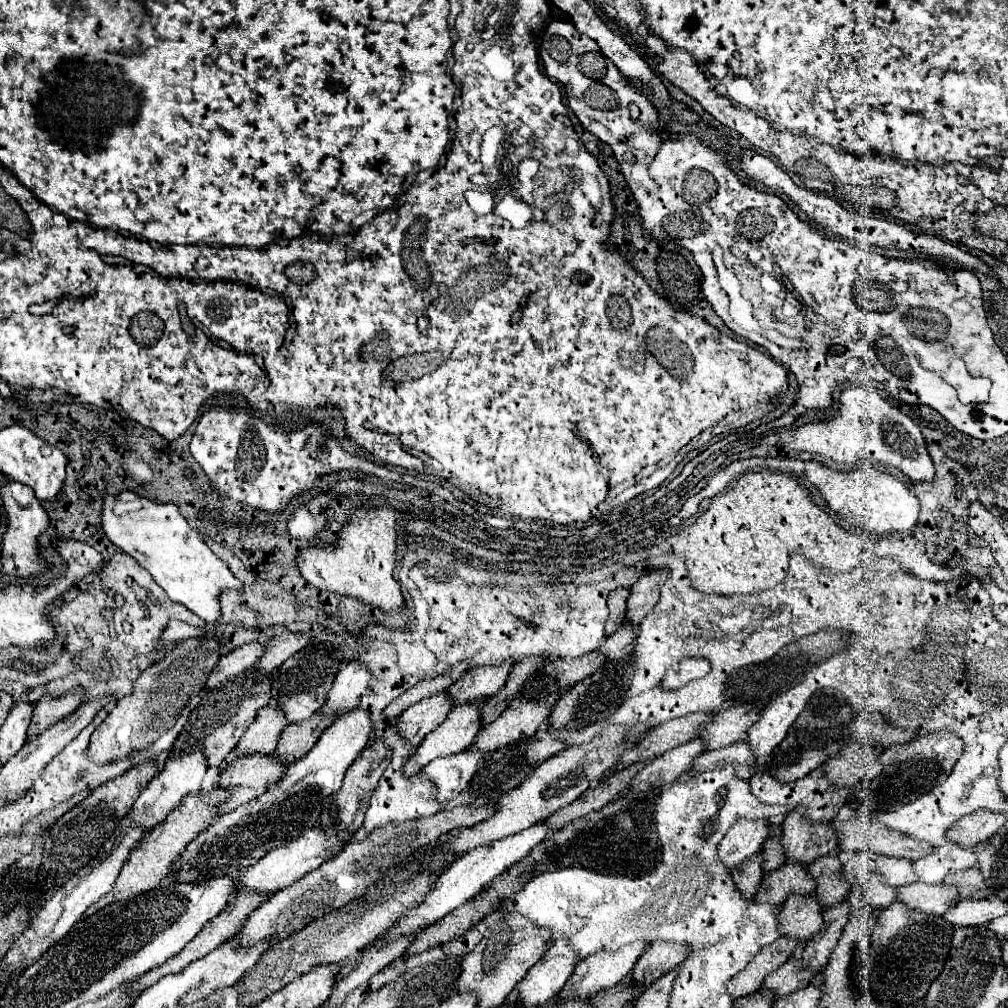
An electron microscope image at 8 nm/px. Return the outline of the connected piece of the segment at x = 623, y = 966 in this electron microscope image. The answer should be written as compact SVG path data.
M636 941L626 947L620 947L618 951L598 951L578 961L576 971L564 985L560 997L590 997L590 991L594 995L602 989L610 989L610 985L616 985L632 971L644 949L646 941Z

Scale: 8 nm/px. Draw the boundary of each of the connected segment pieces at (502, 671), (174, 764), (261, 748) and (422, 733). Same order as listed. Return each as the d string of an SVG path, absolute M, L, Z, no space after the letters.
M504 661L496 667L476 667L466 671L448 691L456 705L470 703L474 699L492 697L506 683L506 677L512 669L512 661Z
M198 749L180 753L178 759L174 759L174 757L166 759L164 769L162 769L162 771L148 783L148 787L140 793L138 801L136 801L136 803L132 805L132 809L130 809L130 815L128 815L128 817L130 817L136 825L144 825L146 829L160 825L160 823L166 819L166 815L178 807L178 803L182 801L184 795L188 795L188 793L200 789L200 783L202 783L202 777L204 777L206 769L208 769L206 759L202 757L202 753L198 753Z
M266 705L258 711L256 721L246 729L244 737L232 751L234 757L254 755L254 753L274 753L282 729L288 725L286 715L276 705Z
M446 691L422 699L418 705L412 705L400 715L398 731L404 739L418 745L430 731L436 729L438 723L452 711L454 705L450 705L450 697L446 697Z

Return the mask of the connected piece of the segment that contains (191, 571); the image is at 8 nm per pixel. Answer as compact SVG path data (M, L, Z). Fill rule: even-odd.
M132 491L104 495L102 529L116 547L134 557L136 563L154 577L154 581L166 591L172 601L186 605L208 623L216 623L216 619L220 617L218 595L222 593L222 589L242 587L242 581L238 581L230 573L228 565L208 549L198 531L188 525L174 503L156 503ZM136 505L142 507L130 511Z

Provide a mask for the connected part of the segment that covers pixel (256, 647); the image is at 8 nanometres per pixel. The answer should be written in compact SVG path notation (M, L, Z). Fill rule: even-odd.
M252 641L252 643L246 643L246 645L236 647L234 651L226 653L226 655L222 655L220 663L214 667L214 673L210 673L206 687L212 689L214 685L222 685L228 677L238 675L238 673L254 667L262 657L264 647L266 647L266 643Z

